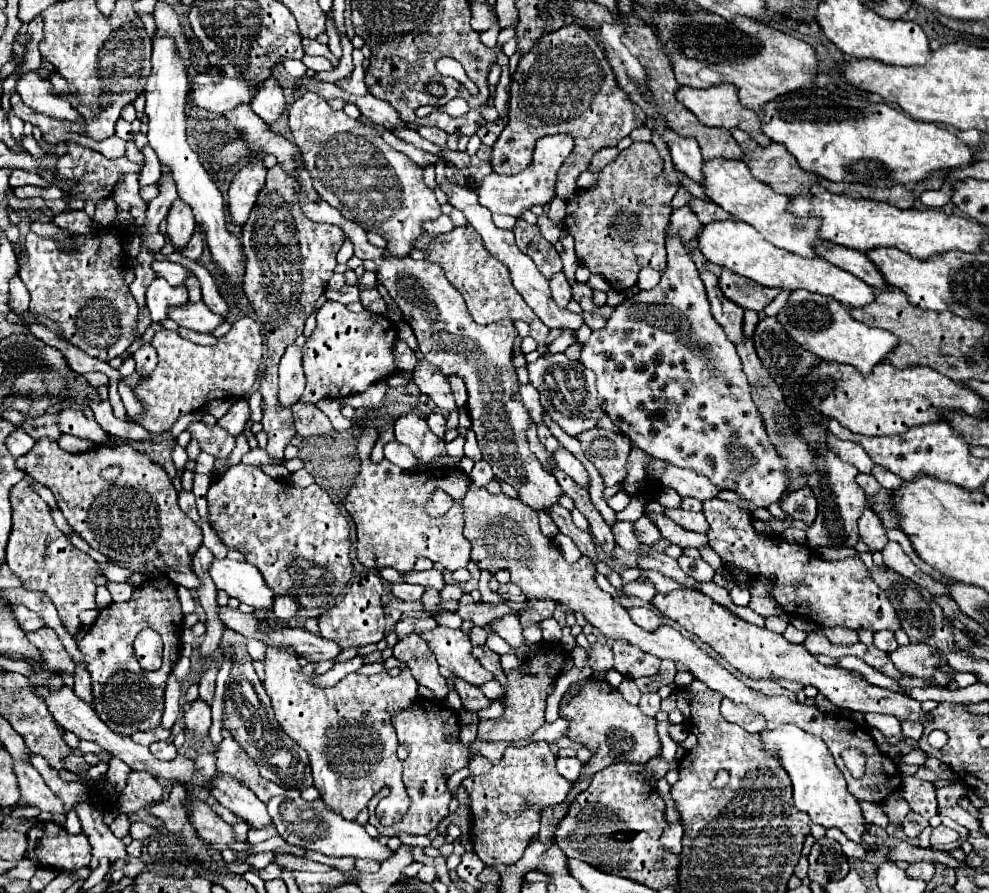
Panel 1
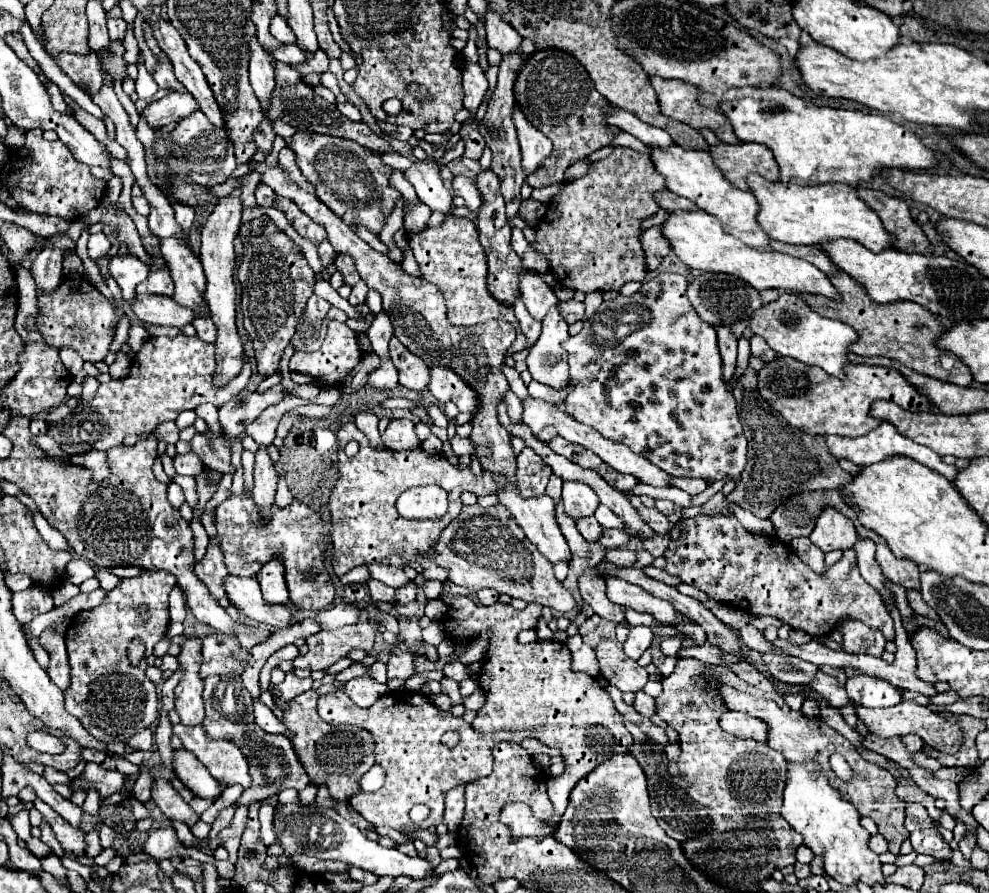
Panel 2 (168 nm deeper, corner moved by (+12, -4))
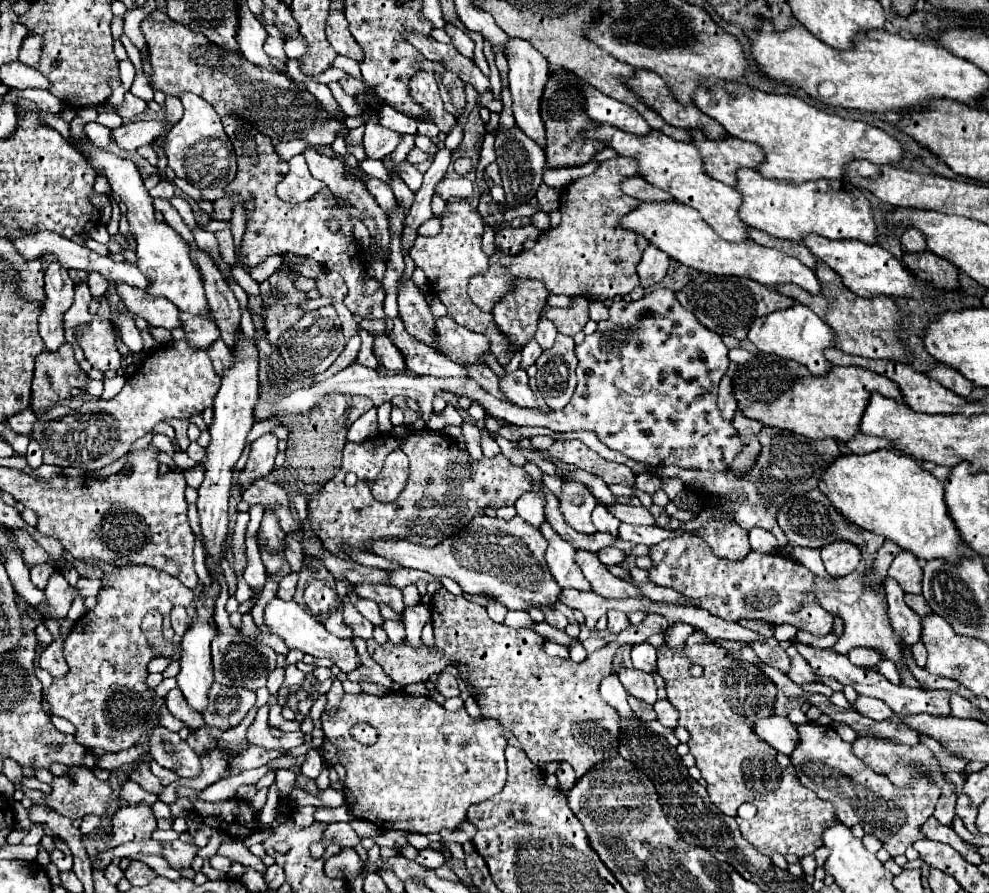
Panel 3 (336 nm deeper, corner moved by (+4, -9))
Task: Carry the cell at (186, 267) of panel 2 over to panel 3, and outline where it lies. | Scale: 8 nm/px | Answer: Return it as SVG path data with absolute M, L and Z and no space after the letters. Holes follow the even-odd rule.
M180 313L182 319L182 329L186 333L184 341L194 347L194 351L206 351L214 339L220 337L218 327L210 321L208 315L190 315L190 313Z

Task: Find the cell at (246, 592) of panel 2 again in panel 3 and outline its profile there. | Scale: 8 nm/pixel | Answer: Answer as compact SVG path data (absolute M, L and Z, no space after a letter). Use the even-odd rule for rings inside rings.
M274 597L264 611L264 621L274 635L284 639L288 649L298 649L298 651L314 655L314 657L328 657L342 673L350 673L360 665L360 657L356 653L352 639L340 639L340 637L328 633L320 619L316 619L310 611L296 605L294 601L282 601L282 599Z

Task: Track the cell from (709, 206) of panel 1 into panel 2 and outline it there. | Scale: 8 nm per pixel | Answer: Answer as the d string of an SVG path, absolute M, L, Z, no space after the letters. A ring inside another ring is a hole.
M662 190L654 198L660 204L660 208L666 208L666 210L696 210L698 208L688 198L682 198L682 196L678 196L678 194L670 192L670 190Z

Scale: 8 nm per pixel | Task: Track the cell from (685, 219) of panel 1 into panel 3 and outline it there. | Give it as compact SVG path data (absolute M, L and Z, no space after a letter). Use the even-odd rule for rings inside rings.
M648 245L648 249L644 251L644 255L636 267L638 277L640 277L640 285L646 289L650 285L660 283L668 271L668 263L670 263L670 259L664 251L658 251L658 247Z

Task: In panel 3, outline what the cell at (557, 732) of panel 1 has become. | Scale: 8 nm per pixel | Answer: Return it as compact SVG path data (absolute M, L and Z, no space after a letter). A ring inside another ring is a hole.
M358 693L358 695L344 695L342 699L342 705L340 709L336 711L336 715L328 715L324 713L322 715L322 729L324 729L324 741L334 745L336 751L338 751L338 759L340 763L344 765L346 769L346 781L344 781L344 795L346 795L346 805L350 809L350 813L358 819L364 819L364 821L370 821L374 823L378 829L400 829L400 831L412 831L412 833L438 833L442 829L456 829L464 819L466 819L466 811L470 805L474 803L482 803L490 797L494 797L498 791L502 791L504 783L507 779L507 766L505 759L505 749L508 745L504 735L502 735L502 725L494 719L486 719L486 717L480 717L480 719L474 719L466 713L466 709L458 709L458 711L446 711L442 705L438 705L432 697L412 697L412 695L406 695L406 693L388 693L388 695L382 695L382 697L376 697L376 695L366 695L366 693ZM356 723L370 723L378 729L380 737L374 745L366 747L366 745L360 745L356 743L352 737L350 737L350 729L352 725Z

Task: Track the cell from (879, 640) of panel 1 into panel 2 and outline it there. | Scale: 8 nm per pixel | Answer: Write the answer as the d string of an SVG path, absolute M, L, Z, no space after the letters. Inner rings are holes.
M844 622L838 626L840 632L844 634L844 652L848 654L870 654L870 656L882 656L884 654L884 636L870 628L864 626L862 622Z

